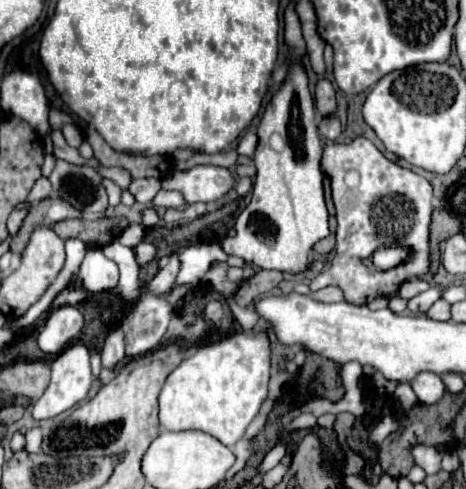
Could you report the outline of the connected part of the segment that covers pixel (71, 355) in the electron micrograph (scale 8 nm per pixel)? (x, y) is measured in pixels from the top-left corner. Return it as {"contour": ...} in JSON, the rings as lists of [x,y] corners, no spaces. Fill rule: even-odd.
{"contour":[[[77,342],[53,360],[50,384],[43,395],[32,405],[33,418],[45,420],[45,418],[53,418],[53,416],[69,410],[71,406],[75,406],[79,400],[83,400],[87,396],[91,382],[93,382],[93,374],[91,374],[91,366],[89,366],[89,350],[85,344]]]}

